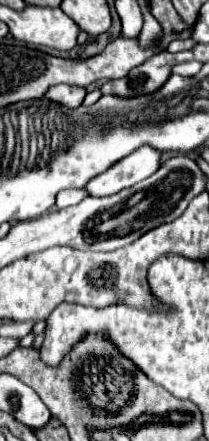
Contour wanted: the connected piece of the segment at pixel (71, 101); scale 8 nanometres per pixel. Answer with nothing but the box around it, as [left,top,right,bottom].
[45,84,85,108]

